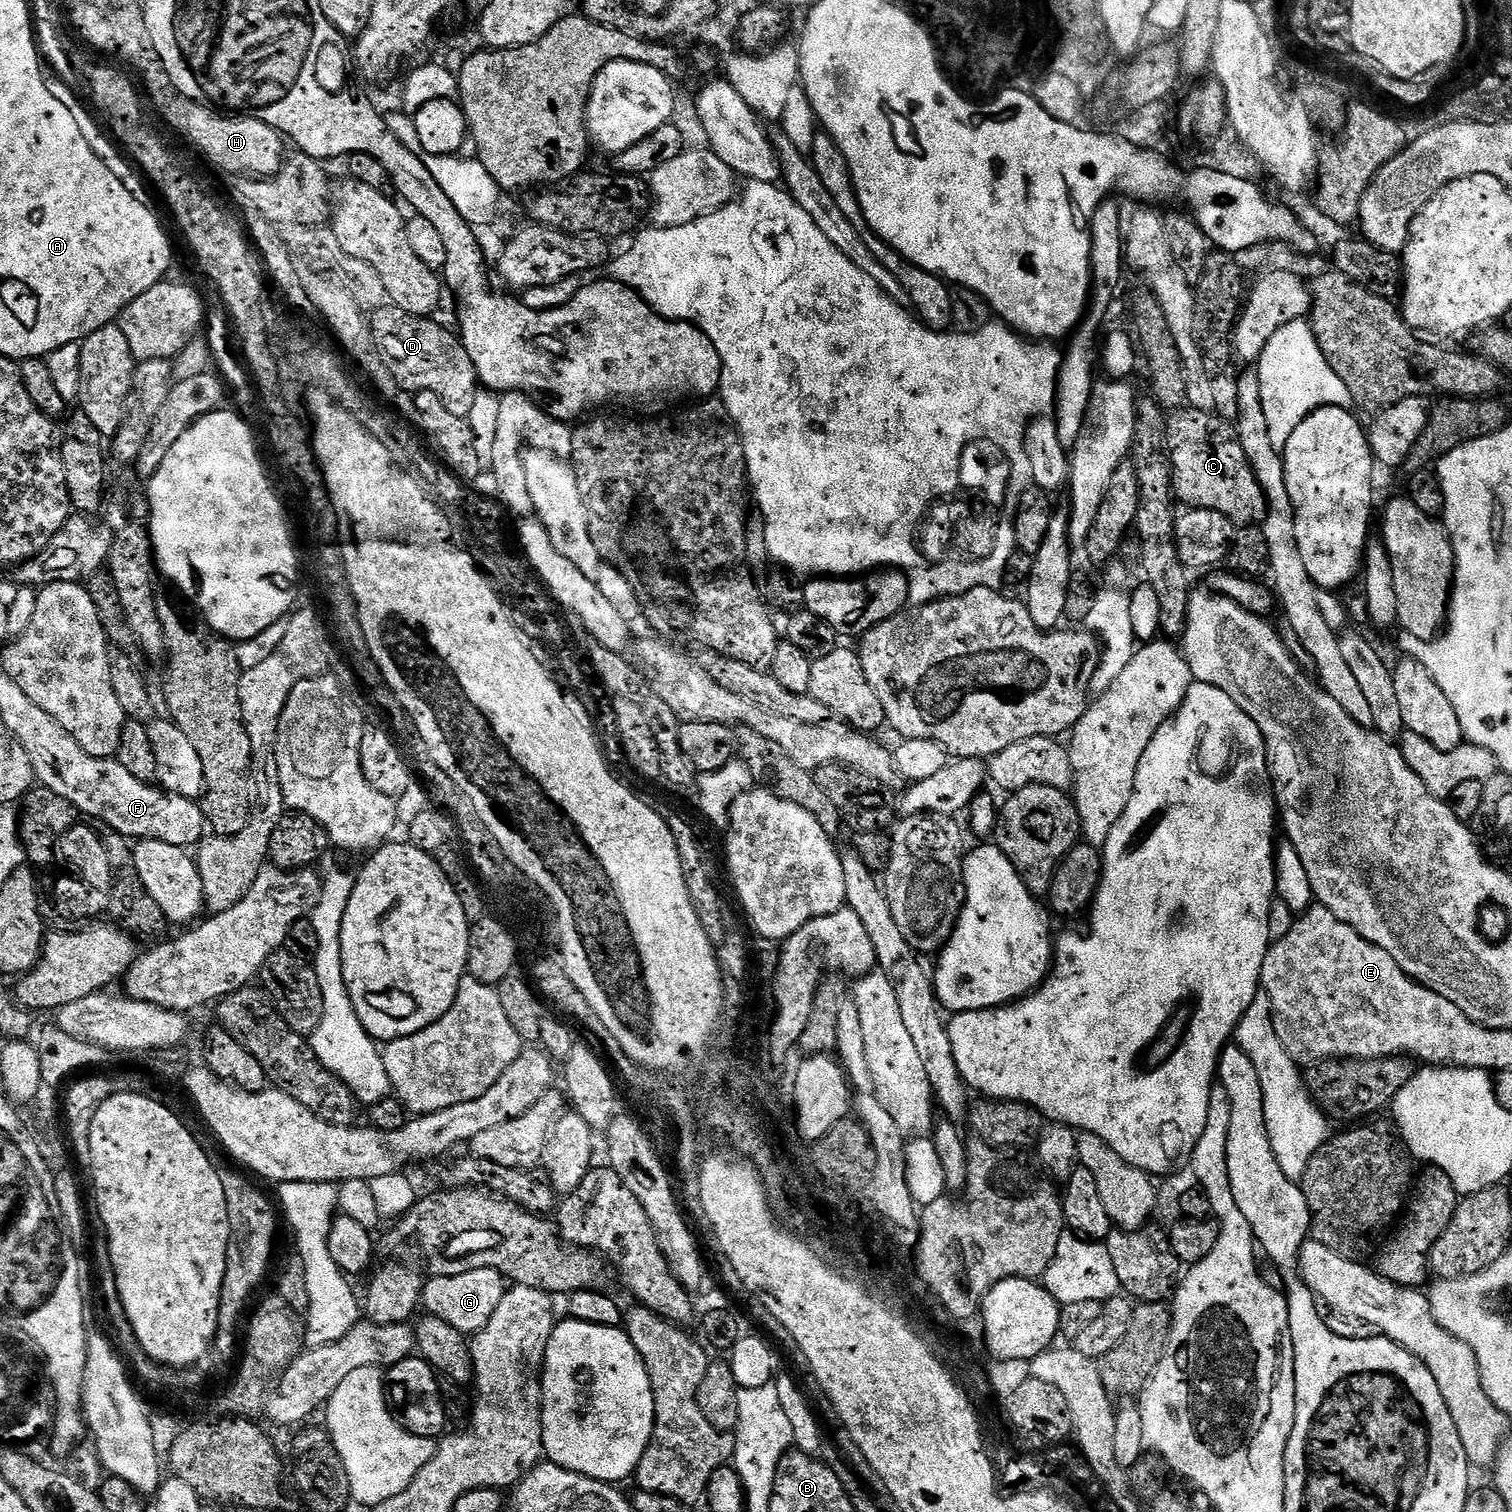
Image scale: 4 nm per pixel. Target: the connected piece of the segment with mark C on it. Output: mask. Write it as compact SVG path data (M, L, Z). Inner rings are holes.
M1187 406L1173 411L1167 417L1168 422L1168 451L1172 458L1172 491L1175 499L1180 500L1189 509L1201 508L1202 510L1218 510L1218 514L1222 514L1226 518L1230 518L1232 523L1237 526L1256 526L1264 519L1264 495L1262 494L1262 486L1258 486L1258 478L1254 474L1254 470L1250 466L1250 462L1246 458L1246 450L1242 450L1242 442L1236 437L1236 430L1231 419L1223 420L1220 414L1216 412L1203 412L1197 408L1189 408Z

